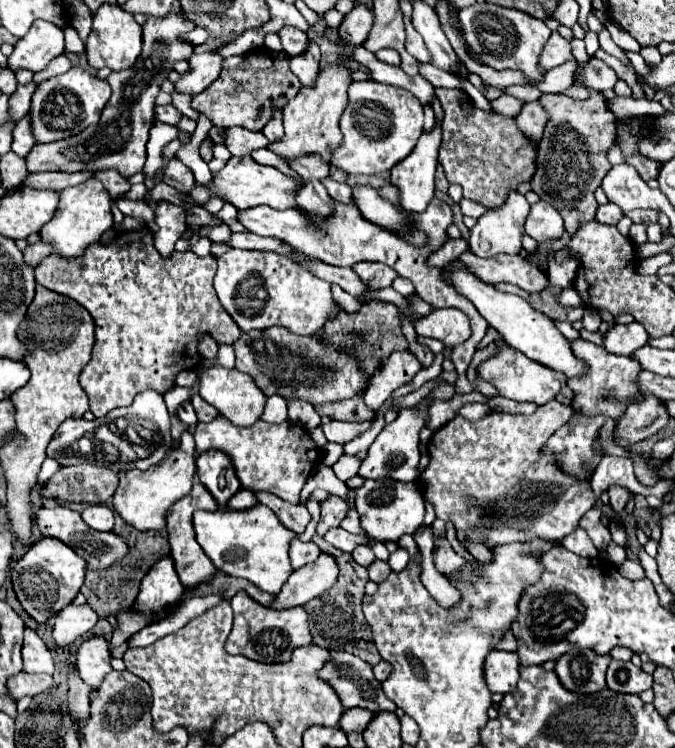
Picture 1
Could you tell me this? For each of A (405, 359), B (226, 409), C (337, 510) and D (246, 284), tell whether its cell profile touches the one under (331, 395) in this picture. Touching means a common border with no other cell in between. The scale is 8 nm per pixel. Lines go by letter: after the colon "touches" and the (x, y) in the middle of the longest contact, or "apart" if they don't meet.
A: touches (368, 386)
B: touches (253, 380)
C: apart
D: touches (278, 326)

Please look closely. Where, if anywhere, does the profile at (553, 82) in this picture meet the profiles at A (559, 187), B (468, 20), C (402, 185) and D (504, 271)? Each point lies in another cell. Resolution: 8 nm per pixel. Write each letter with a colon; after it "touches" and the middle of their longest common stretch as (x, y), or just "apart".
A: touches (551, 92)
B: touches (542, 79)
C: apart
D: apart

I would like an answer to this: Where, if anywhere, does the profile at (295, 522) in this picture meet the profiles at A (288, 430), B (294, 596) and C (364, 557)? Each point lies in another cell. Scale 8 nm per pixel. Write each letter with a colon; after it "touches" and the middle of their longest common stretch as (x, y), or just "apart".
A: touches (276, 496)
B: apart
C: apart

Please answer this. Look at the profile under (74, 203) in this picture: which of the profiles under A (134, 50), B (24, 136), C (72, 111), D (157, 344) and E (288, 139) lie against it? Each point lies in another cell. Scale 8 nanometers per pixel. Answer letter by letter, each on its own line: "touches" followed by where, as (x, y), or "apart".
A: apart
B: apart
C: apart
D: touches (77, 255)
E: apart

